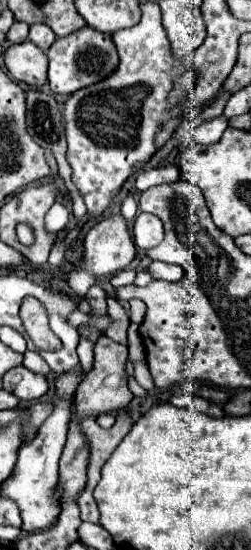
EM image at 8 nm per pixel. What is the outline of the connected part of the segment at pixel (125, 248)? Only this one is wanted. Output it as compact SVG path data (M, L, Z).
M115 215L115 217L103 219L101 223L93 225L89 229L89 233L85 235L85 239L83 239L83 263L81 263L79 269L69 273L67 285L79 297L83 297L89 291L89 287L95 284L95 279L125 269L133 261L133 257L135 257L135 245L133 245L133 241L129 237L127 221L123 219L123 215Z

